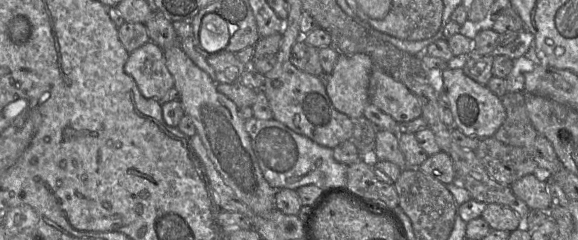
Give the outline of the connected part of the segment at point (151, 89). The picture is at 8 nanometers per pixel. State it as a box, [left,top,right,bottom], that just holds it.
[124,40,174,100]

